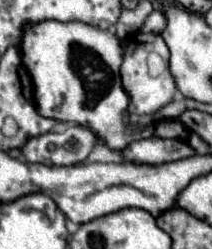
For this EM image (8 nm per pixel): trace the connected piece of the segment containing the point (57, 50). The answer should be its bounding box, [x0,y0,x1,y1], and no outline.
[21,21,187,151]

